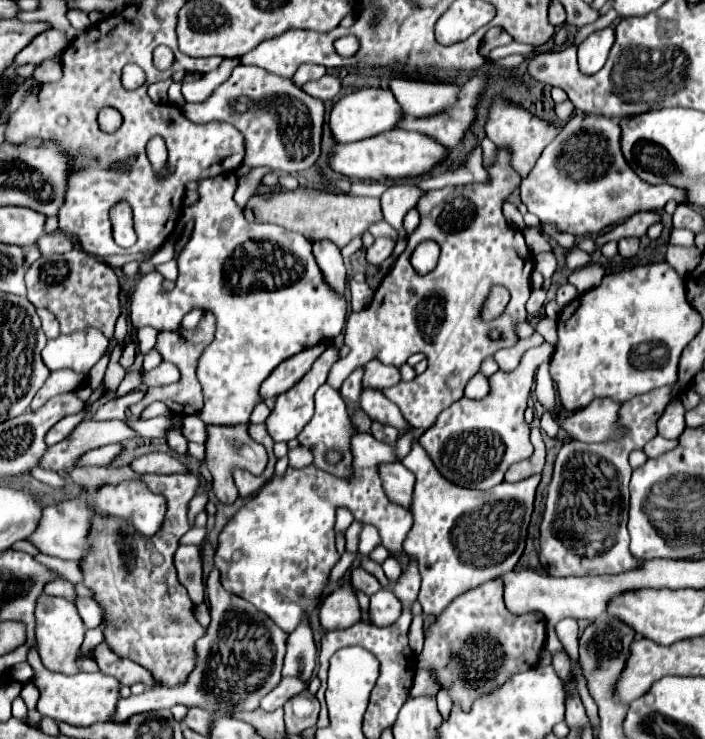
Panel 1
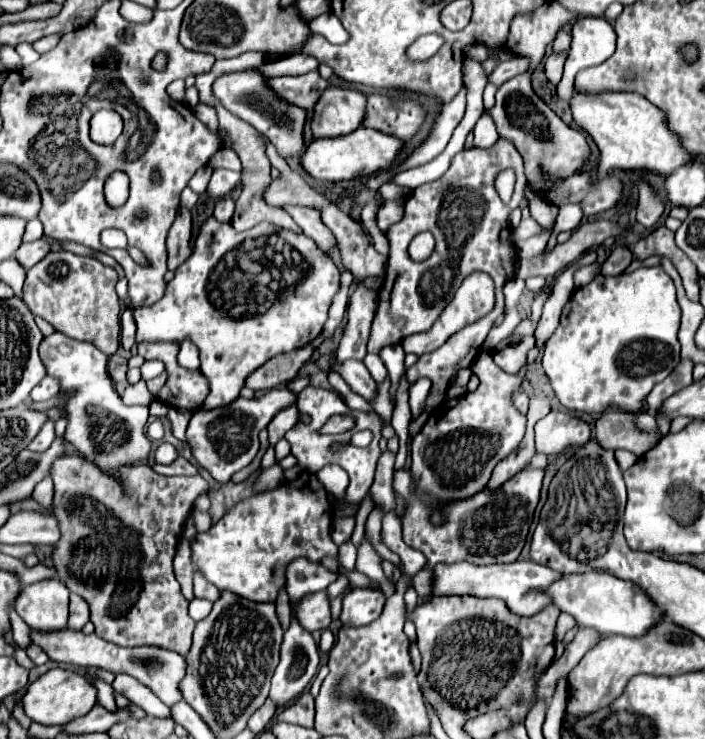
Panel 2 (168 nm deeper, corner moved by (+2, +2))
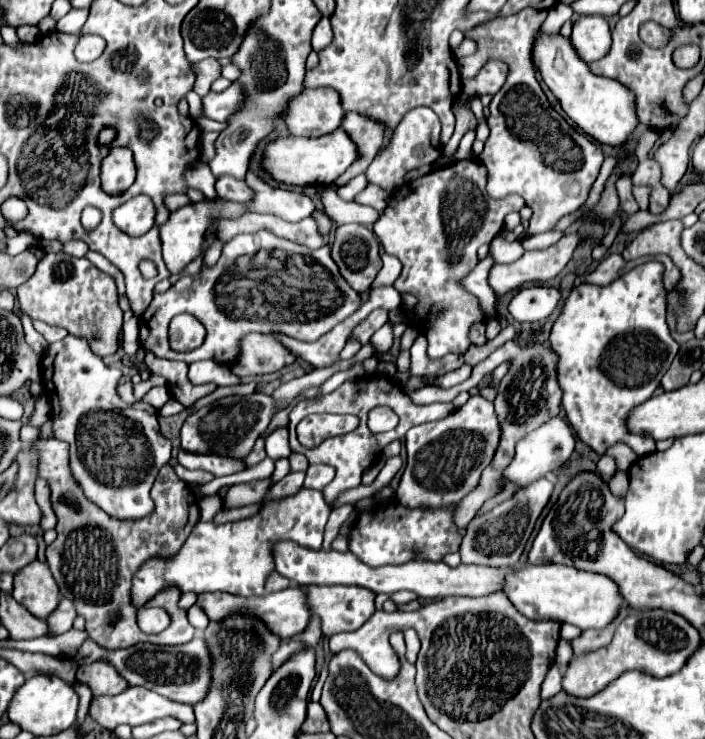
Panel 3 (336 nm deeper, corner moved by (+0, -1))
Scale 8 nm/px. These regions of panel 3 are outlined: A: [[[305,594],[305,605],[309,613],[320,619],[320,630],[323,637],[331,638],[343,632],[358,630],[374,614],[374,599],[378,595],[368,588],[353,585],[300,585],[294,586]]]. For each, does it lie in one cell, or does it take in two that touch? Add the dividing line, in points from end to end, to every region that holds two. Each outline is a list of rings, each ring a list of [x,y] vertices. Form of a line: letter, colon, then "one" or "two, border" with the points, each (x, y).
A: one

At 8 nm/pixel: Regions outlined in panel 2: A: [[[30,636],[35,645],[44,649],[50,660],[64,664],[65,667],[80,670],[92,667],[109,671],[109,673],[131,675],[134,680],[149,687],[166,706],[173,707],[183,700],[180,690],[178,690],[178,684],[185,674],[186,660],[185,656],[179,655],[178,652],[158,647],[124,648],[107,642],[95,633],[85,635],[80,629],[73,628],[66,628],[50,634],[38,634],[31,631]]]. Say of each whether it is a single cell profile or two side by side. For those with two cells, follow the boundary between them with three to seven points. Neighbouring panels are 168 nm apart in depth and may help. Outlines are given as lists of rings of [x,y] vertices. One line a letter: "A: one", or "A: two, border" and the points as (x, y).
A: one

